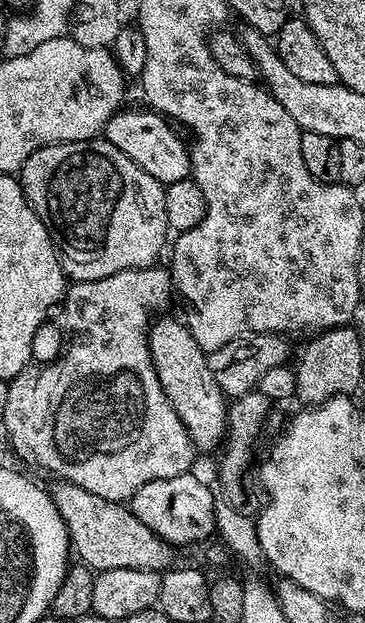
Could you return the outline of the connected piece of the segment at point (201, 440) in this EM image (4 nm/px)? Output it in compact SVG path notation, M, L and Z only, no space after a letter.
M159 317L151 322L148 330L148 350L156 368L158 383L162 383L162 391L166 391L174 411L178 411L178 419L182 419L197 450L219 450L226 437L229 402L218 383L214 383L214 375L210 375L208 354L198 347L198 343L194 343L194 335L190 335L183 320Z

